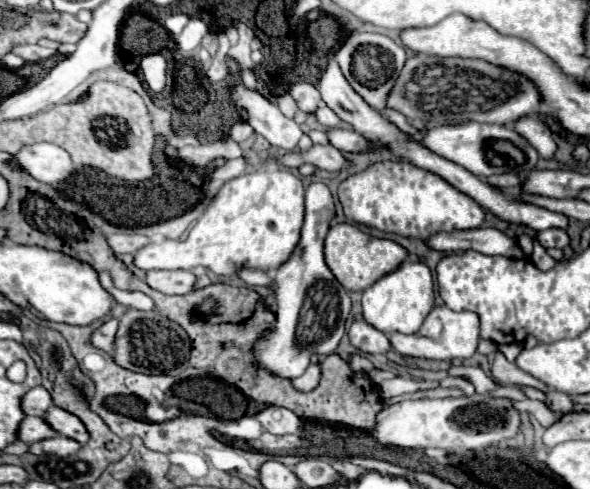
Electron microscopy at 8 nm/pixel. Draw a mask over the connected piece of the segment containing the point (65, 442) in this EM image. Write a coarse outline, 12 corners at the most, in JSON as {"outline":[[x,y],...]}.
{"outline":[[70,437],[44,439],[30,445],[34,455],[74,455],[82,443]]}

